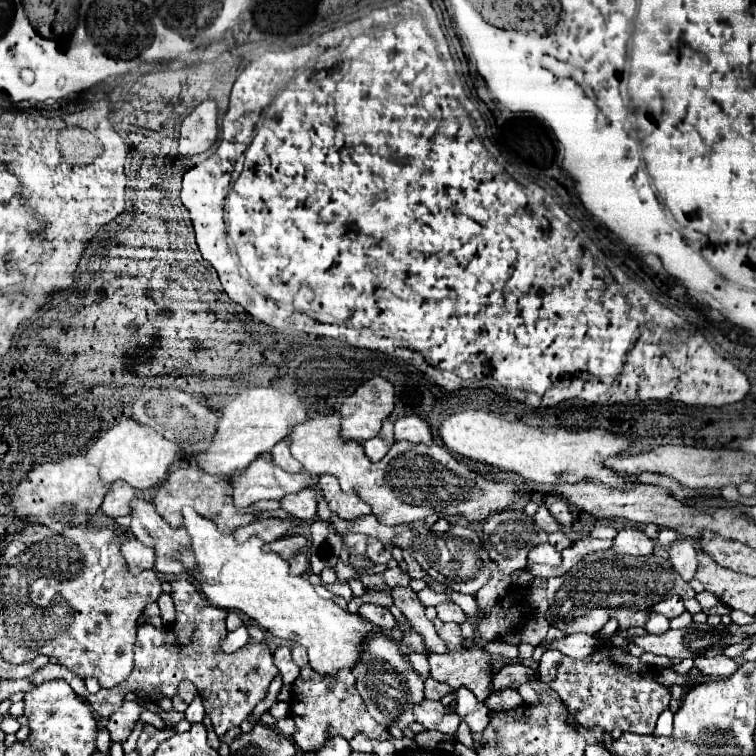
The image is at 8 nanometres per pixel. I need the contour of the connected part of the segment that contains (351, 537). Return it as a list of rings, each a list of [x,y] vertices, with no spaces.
[[[346,534],[344,536],[344,550],[362,554],[362,552],[366,552],[366,540],[368,540],[366,534]]]

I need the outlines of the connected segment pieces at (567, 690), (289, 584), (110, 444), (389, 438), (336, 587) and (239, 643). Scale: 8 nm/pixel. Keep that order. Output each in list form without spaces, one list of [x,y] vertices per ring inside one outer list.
[[[606,646],[584,660],[572,660],[558,650],[548,650],[540,658],[538,678],[562,698],[568,712],[582,726],[600,726],[606,732],[622,728],[632,734],[652,734],[658,716],[668,710],[670,702],[668,688],[654,680],[650,668],[620,648]]]
[[[186,506],[182,510],[184,514],[184,528],[188,530],[188,534],[192,536],[192,550],[196,554],[198,560],[198,572],[192,574],[192,578],[200,584],[200,590],[206,594],[206,598],[214,604],[220,606],[224,610],[240,610],[246,616],[250,616],[262,630],[268,630],[270,634],[284,638],[284,640],[292,640],[296,644],[302,644],[308,650],[308,658],[310,658],[310,666],[314,670],[318,670],[320,674],[326,676],[336,676],[340,670],[352,670],[358,664],[362,646],[366,642],[366,638],[370,634],[386,634],[386,630],[378,630],[378,626],[372,626],[370,622],[362,620],[362,616],[352,614],[348,610],[342,610],[336,602],[332,600],[324,600],[322,596],[316,594],[314,586],[302,578],[302,576],[292,576],[288,572],[288,562],[284,558],[280,558],[278,554],[272,552],[264,552],[262,546],[264,542],[260,538],[250,538],[244,544],[236,544],[234,536],[222,534],[216,524],[200,514],[196,514],[190,506]]]
[[[130,418],[118,420],[108,432],[104,432],[84,454],[90,464],[94,464],[100,472],[102,482],[112,484],[116,480],[122,480],[130,484],[132,488],[146,490],[152,486],[158,486],[164,482],[170,464],[180,452],[180,444],[166,440],[162,434],[158,434],[154,428],[144,426],[140,422],[134,422]]]
[[[384,420],[382,432],[376,438],[370,438],[364,442],[364,452],[372,462],[378,462],[390,450],[392,444],[394,444],[394,426],[390,420]]]
[[[334,582],[332,584],[323,584],[323,586],[334,595],[342,596],[349,602],[353,596],[352,591],[346,582]]]
[[[240,626],[238,630],[228,632],[228,636],[226,636],[224,642],[222,642],[222,650],[226,650],[226,652],[236,652],[236,650],[240,650],[248,640],[250,640],[250,638],[248,638],[246,628]]]

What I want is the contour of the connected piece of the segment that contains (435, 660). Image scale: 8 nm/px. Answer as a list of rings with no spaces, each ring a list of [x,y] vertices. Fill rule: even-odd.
[[[482,646],[462,648],[458,652],[430,654],[430,674],[434,680],[458,690],[466,686],[480,702],[490,696],[490,678],[494,676],[494,658]]]

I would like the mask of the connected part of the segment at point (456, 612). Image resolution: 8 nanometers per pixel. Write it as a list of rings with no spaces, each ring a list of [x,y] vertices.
[[[446,602],[446,604],[438,604],[436,606],[437,617],[442,620],[442,622],[456,622],[456,624],[462,624],[466,622],[466,614],[462,612],[460,606],[452,604],[452,602]]]

